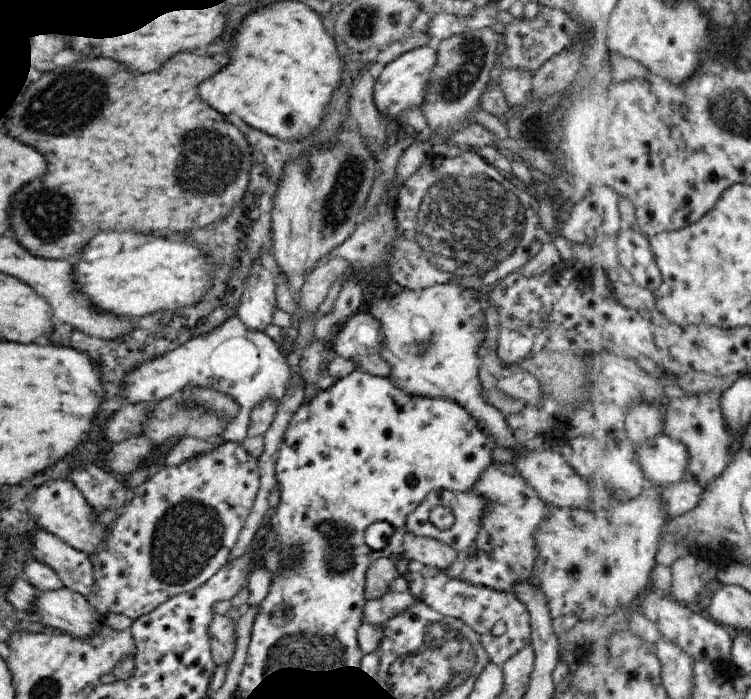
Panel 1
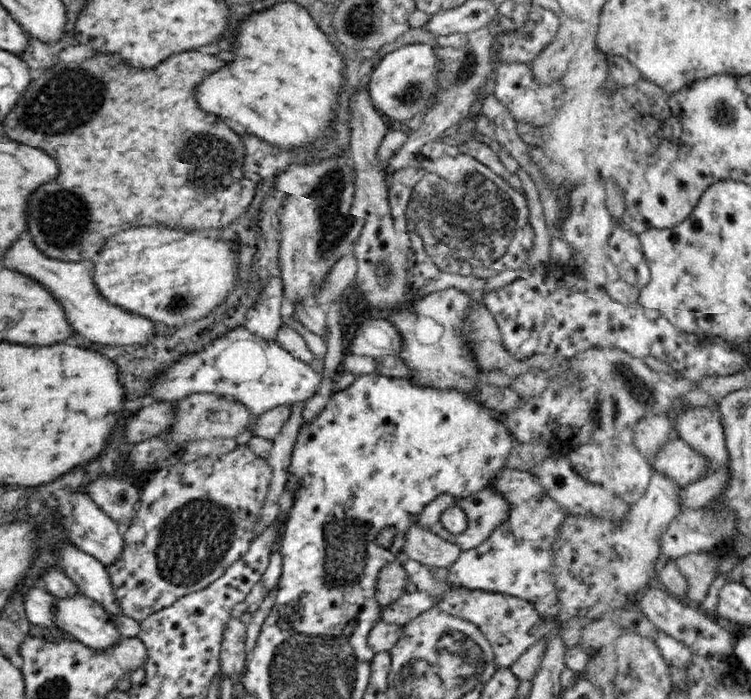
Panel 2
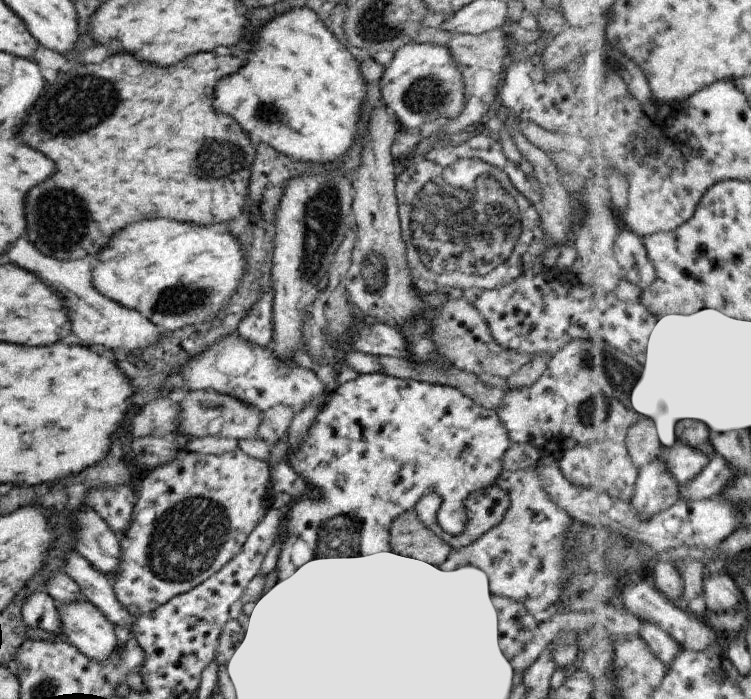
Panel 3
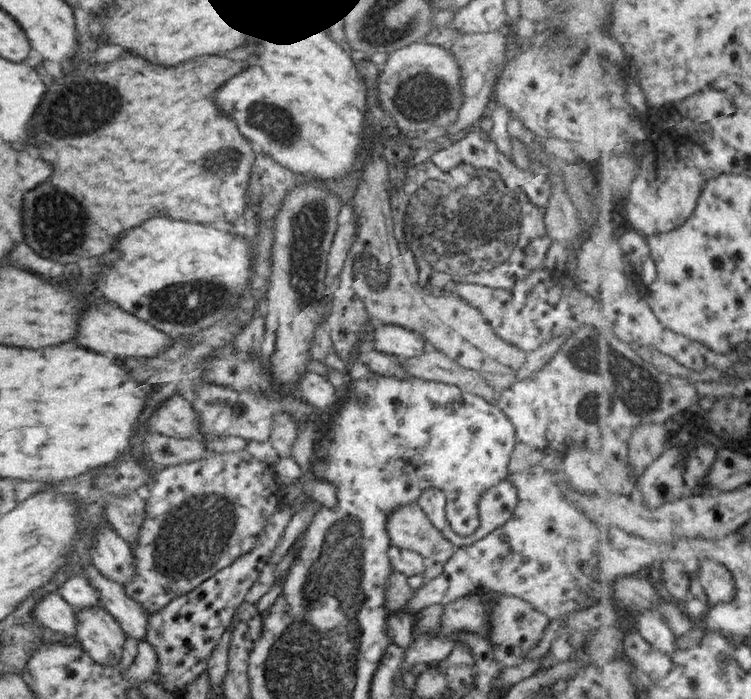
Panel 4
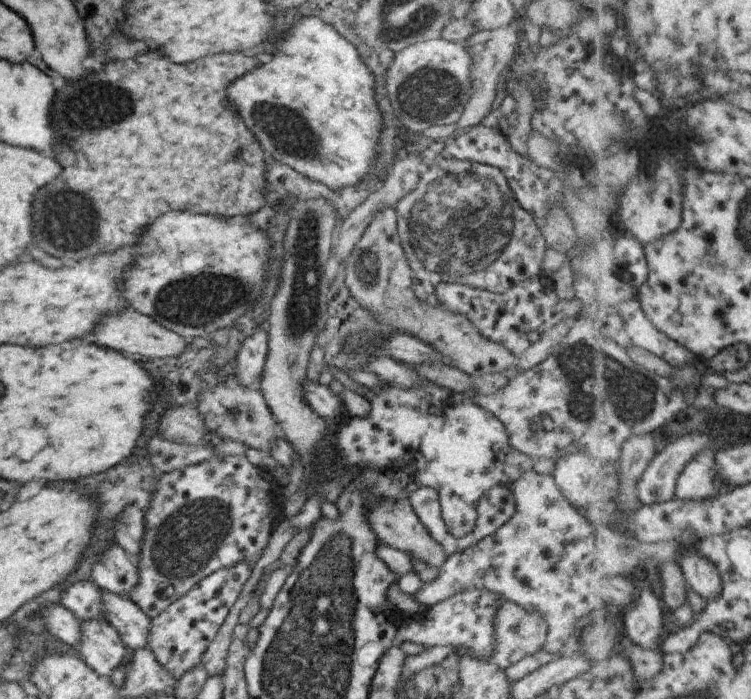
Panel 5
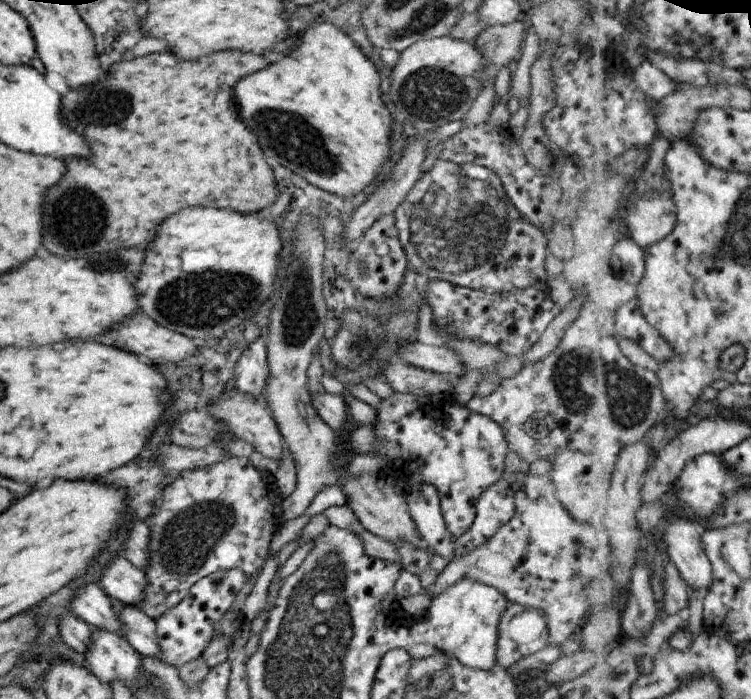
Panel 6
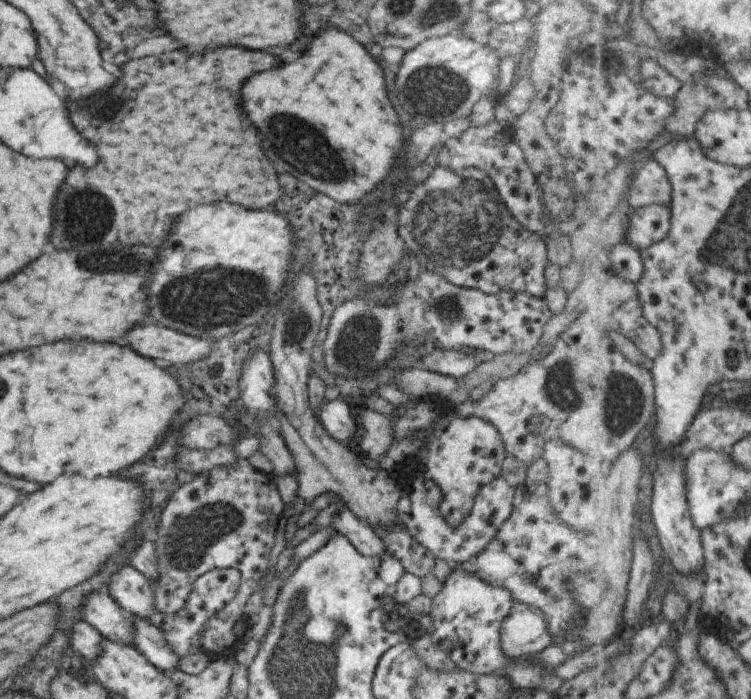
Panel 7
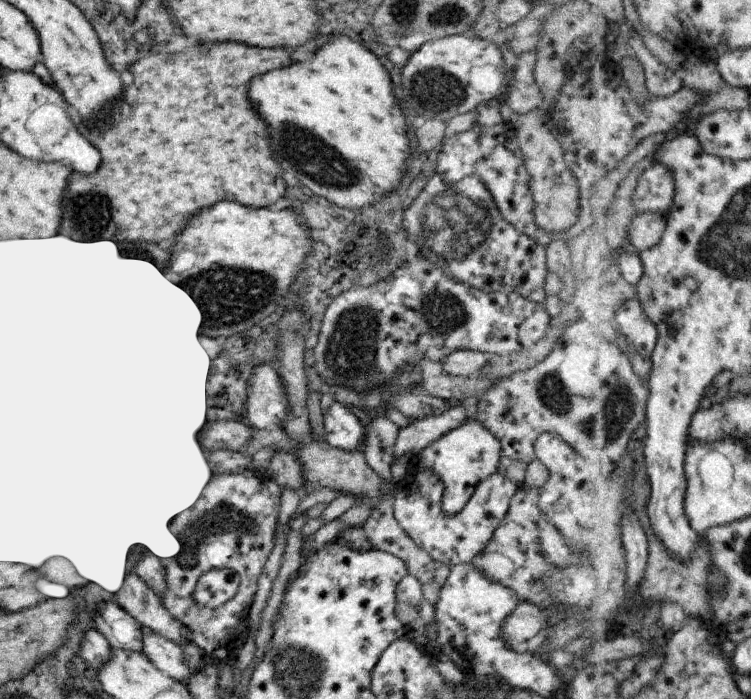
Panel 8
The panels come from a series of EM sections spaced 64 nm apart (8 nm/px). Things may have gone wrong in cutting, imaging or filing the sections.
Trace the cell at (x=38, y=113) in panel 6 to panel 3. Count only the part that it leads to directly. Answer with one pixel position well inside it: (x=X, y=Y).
(x=4, y=86)

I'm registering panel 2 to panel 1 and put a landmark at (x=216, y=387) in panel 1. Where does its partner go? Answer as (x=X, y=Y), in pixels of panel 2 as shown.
(x=224, y=389)

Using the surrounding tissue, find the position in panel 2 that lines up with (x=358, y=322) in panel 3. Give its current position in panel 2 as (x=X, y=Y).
(x=366, y=324)

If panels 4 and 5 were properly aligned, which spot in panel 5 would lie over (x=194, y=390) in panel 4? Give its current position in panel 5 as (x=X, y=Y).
(x=189, y=392)

